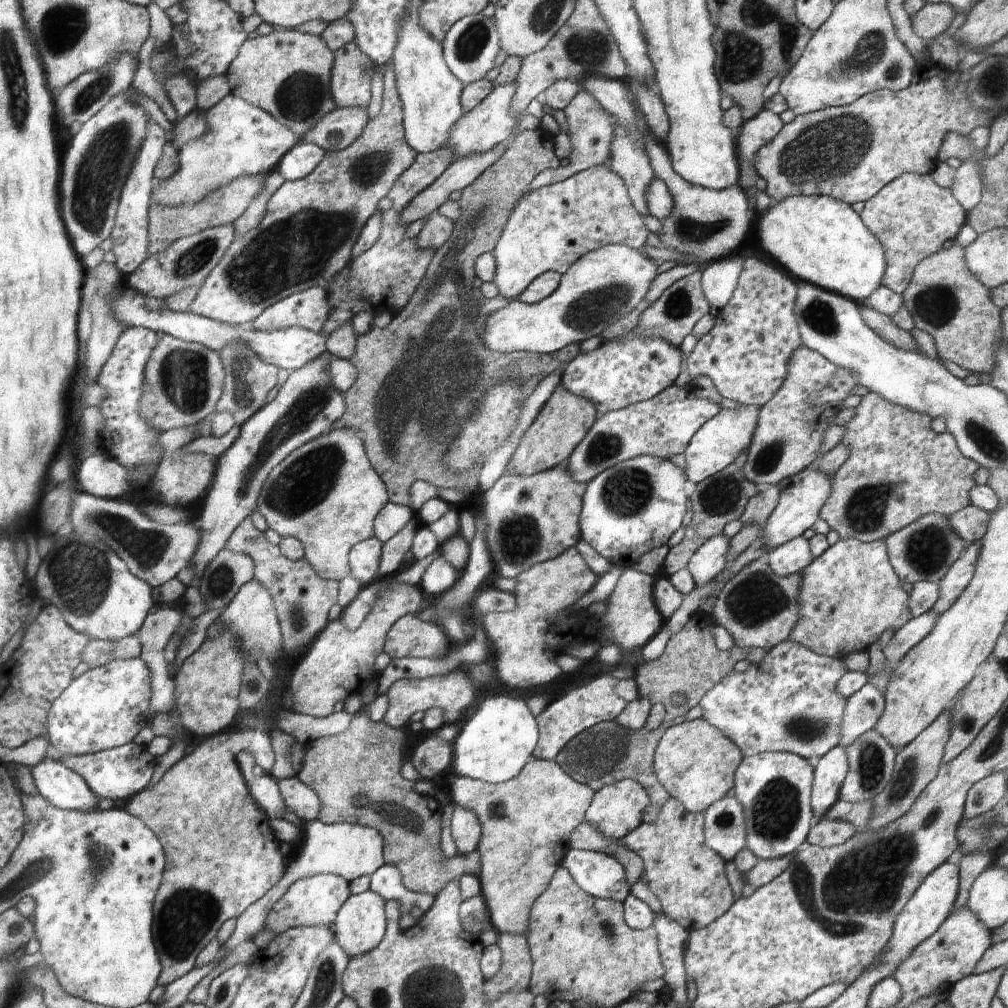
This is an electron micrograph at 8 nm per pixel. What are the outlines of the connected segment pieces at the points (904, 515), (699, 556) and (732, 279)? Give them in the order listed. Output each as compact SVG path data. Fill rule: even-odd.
M876 392L868 393L861 396L860 404L854 408L854 418L850 420L845 426L844 435L842 441L848 444L848 450L850 450L850 456L848 460L834 473L834 482L832 482L832 492L826 500L826 504L822 506L822 510L819 512L819 518L826 521L830 530L838 532L840 539L856 539L865 543L874 542L875 540L885 539L887 536L894 534L897 530L912 524L914 520L922 518L924 514L936 513L944 514L949 517L956 515L958 511L968 507L972 504L970 499L970 491L976 486L973 478L973 474L980 468L981 464L978 461L970 460L961 449L958 448L957 439L953 434L948 431L944 433L935 433L930 427L931 416L928 416L926 412L912 412L910 408L904 408L904 406L898 406L898 404L892 404L886 400L885 397L878 396Z
M722 532L704 544L689 560L689 569L693 573L696 587L702 588L714 580L722 568L726 567L729 550L732 546L731 538L726 538Z
M727 258L710 263L701 272L702 293L704 293L708 302L714 306L714 312L710 312L710 315L715 317L732 298L742 265L742 258Z

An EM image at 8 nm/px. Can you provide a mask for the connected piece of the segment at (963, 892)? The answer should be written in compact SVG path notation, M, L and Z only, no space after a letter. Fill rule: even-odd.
M991 853L962 854L962 858L958 860L960 866L960 894L957 895L957 902L954 904L953 910L960 910L960 908L966 906L972 883L982 874L984 869L990 866L991 860Z

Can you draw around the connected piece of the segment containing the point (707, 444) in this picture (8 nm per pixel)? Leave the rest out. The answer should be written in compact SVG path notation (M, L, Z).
M741 405L734 409L721 409L713 419L697 431L689 443L688 450L684 452L686 459L686 474L690 482L697 485L702 480L714 476L724 470L734 460L746 453L752 446L753 434L757 430L758 414L761 409L754 405Z

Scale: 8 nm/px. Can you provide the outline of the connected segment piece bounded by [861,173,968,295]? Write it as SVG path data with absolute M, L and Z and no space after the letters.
M916 173L901 174L886 184L864 203L861 217L885 247L886 260L889 261L884 278L886 288L901 295L908 290L913 272L922 260L936 255L936 250L940 250L946 240L957 238L956 234L960 234L968 222L968 215L952 188L942 188L931 175Z

